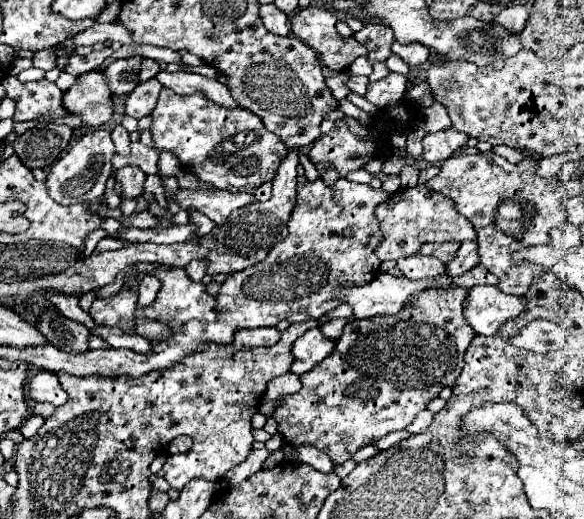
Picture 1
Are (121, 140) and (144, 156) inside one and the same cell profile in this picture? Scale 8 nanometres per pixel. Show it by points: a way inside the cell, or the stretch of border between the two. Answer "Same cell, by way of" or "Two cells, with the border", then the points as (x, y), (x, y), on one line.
Two cells, with the border (117, 154), (121, 156), (128, 156), (131, 153), (131, 143)

